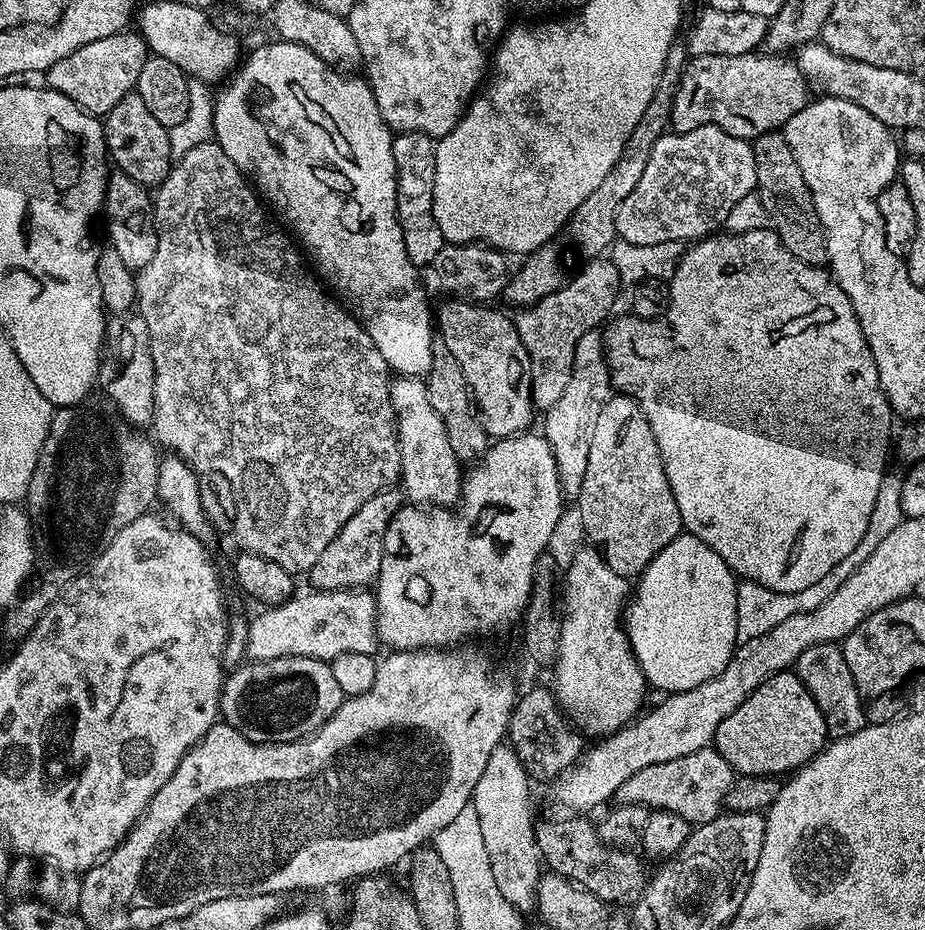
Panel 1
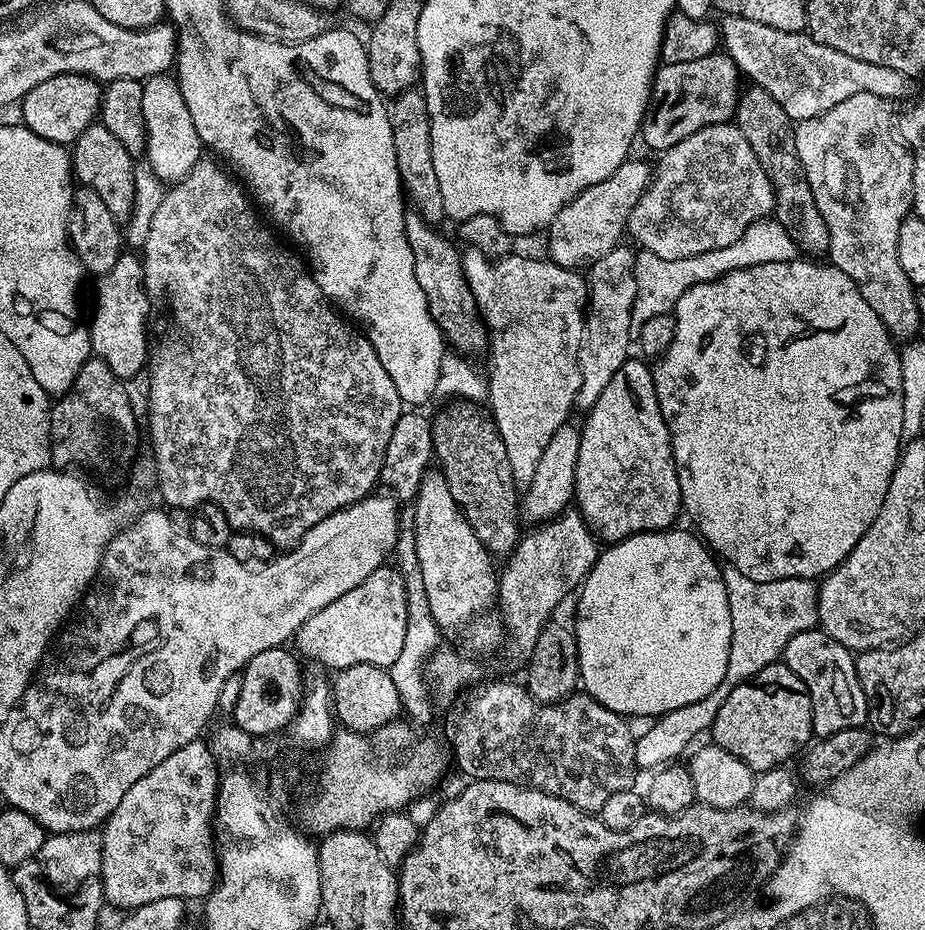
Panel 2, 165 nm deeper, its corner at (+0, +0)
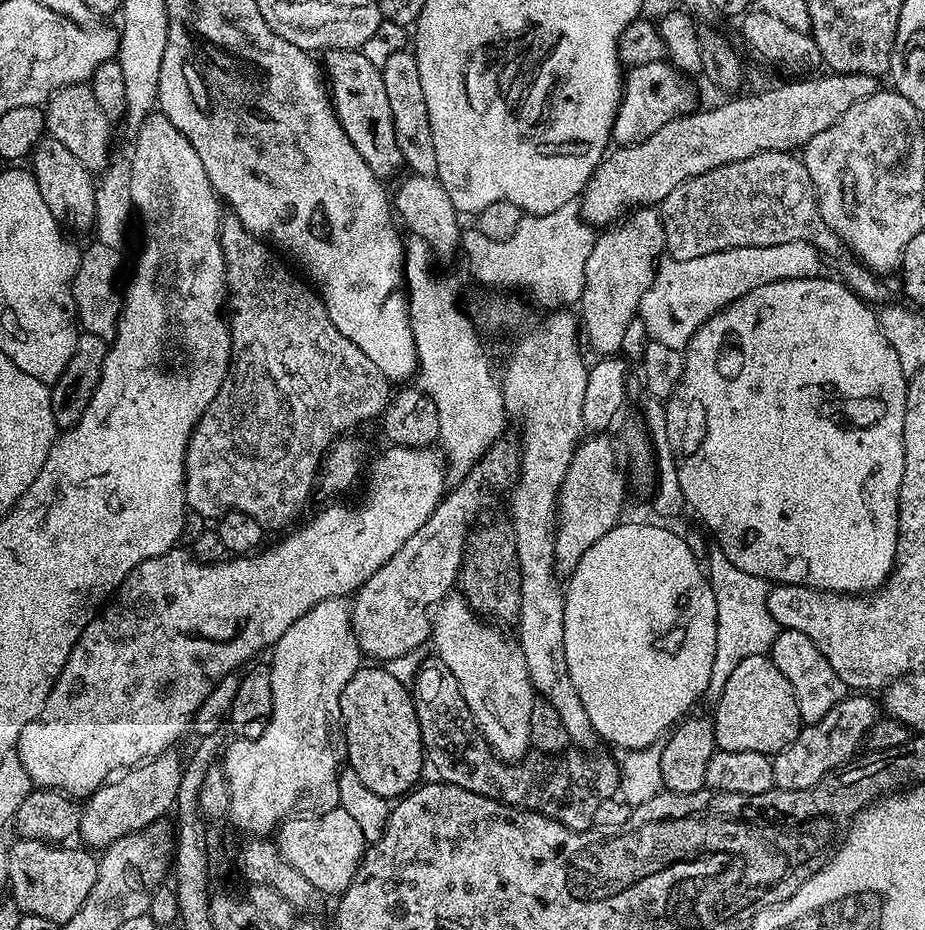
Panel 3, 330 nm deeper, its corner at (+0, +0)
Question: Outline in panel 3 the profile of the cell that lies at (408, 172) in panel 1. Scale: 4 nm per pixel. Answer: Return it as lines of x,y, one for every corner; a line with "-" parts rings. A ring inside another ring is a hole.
411,51
390,53
382,60
380,73
382,82
386,82
386,95
394,113
394,134
405,165
417,176
435,176
438,157
434,154
434,134
430,134
430,114
426,110
426,94
422,94
422,77
418,74
415,55

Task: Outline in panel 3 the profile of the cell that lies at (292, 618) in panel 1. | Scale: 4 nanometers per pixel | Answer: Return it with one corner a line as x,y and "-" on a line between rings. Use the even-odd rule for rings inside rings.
515,439
496,440
470,474
466,474
466,478
445,495
434,514
426,518
422,530
416,531
406,541
406,546
355,593
351,603
352,629
365,657
373,656
376,659
373,661
387,662
429,643
434,613
460,579
464,544
470,529
481,519
480,512
494,507
496,496
503,492
505,495
519,475
519,443

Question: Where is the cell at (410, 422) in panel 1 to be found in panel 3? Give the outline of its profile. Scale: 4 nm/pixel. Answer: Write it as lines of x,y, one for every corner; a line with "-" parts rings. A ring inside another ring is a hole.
449,594
434,613
430,640
436,643
435,655
456,677
475,727
493,754
502,761
520,762
530,752
530,710
538,697
532,691
530,670
526,670
519,639
507,636
500,628
503,627
482,622
463,595

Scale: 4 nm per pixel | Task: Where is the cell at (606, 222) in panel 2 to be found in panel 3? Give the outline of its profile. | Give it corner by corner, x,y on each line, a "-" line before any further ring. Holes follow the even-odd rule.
861,72
816,75
820,74
809,75
812,76
809,80
798,78
794,84
780,84
777,88
768,88
757,96
740,94
735,98
725,99
728,101
721,108
708,108
705,112
697,110
666,122
662,130
650,134
650,138
646,138
641,144
620,146
609,151
594,170
579,197
578,203
584,220
593,226
612,226
623,220
630,210
659,206
668,197
670,190
682,186
682,182
706,174
723,164
742,162
742,158
750,158
759,152
795,153
803,149
804,145
810,142
810,138
814,138
814,134
822,134
822,130
834,126
834,122
838,122
838,118
842,118
842,114
846,114
846,110
850,110
854,102
870,98
870,94
878,90
877,77

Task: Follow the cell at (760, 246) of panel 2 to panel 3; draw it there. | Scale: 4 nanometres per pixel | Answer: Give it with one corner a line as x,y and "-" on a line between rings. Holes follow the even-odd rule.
782,242
778,246
731,248
702,258
673,260
664,258
657,263
654,282
640,299
638,318
646,326
648,339
666,346
687,349
692,335
710,317
742,298
758,286
779,280
814,278
821,275
822,254
806,242

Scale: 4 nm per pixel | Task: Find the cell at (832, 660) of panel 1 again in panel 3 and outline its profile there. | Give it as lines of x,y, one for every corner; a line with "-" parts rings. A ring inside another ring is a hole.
780,628
772,643
770,658
774,666
782,670
782,678
790,682
804,724
813,724
826,718
826,714
830,714
830,710
834,710
834,706
844,700
846,689
842,678
834,674
834,668
830,662
826,662
822,650
818,650
818,646
814,646
814,642
810,642
810,638
806,638
806,634
799,630

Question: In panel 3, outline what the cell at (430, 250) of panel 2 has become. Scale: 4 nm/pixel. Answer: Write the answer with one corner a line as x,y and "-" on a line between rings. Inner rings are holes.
329,48
323,53
322,72
326,77
332,109
336,111
342,130
346,130
346,138
354,142
354,150
362,154
376,176
399,177
400,168
403,169
405,163
394,134
394,113
386,95
386,82
382,82
381,65
377,61
375,64
366,53
355,48

